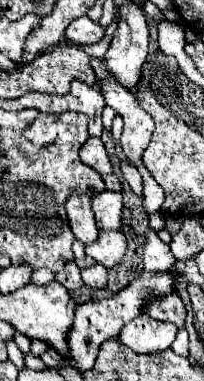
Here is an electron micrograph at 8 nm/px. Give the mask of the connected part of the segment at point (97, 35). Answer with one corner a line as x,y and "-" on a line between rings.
80,16
78,20
70,22
70,28
64,32
66,40
70,42
80,42
80,44
94,44
102,40
104,28
98,22
92,22
88,16

